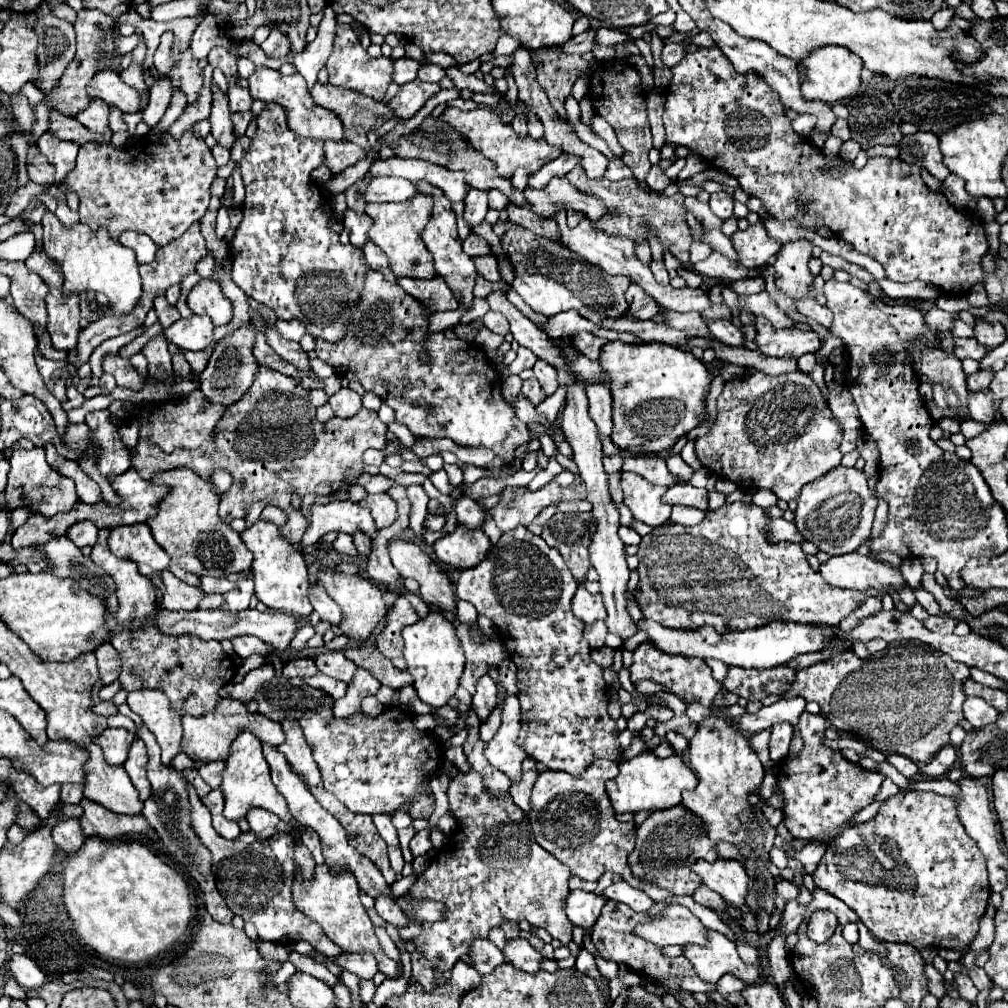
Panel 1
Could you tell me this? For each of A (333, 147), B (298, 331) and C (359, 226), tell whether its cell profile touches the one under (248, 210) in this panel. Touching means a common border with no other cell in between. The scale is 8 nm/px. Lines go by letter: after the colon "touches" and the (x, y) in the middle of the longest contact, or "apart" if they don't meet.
A: touches (323, 151)
B: touches (294, 320)
C: touches (354, 246)

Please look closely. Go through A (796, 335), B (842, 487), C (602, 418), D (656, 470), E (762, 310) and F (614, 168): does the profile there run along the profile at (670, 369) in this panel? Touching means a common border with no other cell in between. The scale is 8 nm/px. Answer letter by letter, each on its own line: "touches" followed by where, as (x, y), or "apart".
A: apart
B: apart
C: touches (612, 410)
D: touches (644, 454)
E: apart
F: apart

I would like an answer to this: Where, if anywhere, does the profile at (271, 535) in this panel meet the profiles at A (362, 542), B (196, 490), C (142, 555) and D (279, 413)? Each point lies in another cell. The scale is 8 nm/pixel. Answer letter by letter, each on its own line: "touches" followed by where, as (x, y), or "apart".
A: apart
B: touches (249, 550)
C: apart
D: touches (288, 540)

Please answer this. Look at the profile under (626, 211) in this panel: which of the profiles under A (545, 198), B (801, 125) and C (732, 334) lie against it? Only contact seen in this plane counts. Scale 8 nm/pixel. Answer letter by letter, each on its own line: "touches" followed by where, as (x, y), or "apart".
A: touches (588, 193)
B: apart
C: apart

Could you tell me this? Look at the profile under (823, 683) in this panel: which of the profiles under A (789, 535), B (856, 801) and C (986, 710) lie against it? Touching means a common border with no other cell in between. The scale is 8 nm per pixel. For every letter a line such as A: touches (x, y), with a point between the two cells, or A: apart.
A: apart
B: touches (825, 717)
C: touches (962, 708)

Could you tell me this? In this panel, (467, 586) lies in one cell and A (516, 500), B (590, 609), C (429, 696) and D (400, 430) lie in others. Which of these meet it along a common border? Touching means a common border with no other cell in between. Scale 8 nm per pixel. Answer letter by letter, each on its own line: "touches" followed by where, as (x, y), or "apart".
A: touches (515, 528)
B: touches (571, 608)
C: apart
D: apart

